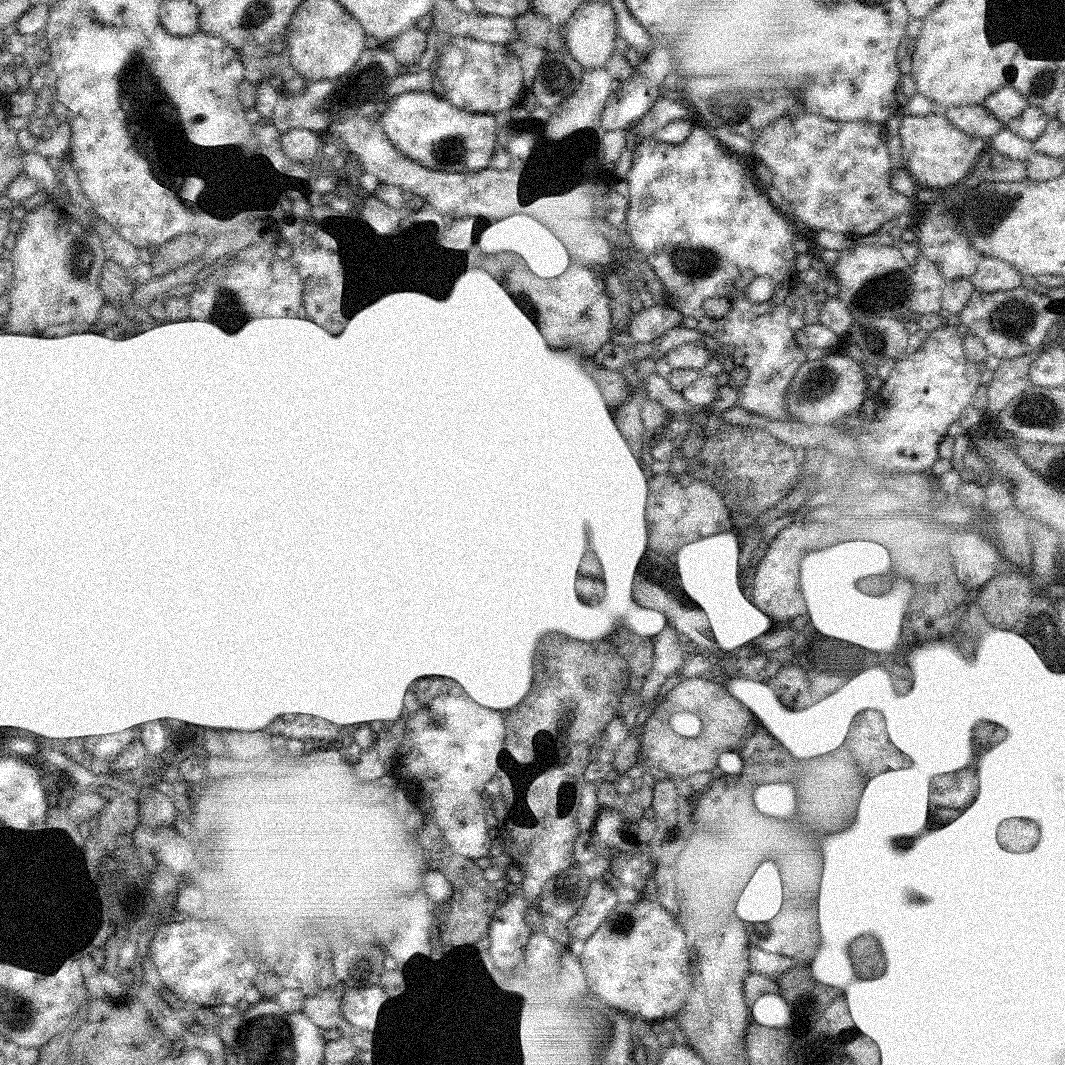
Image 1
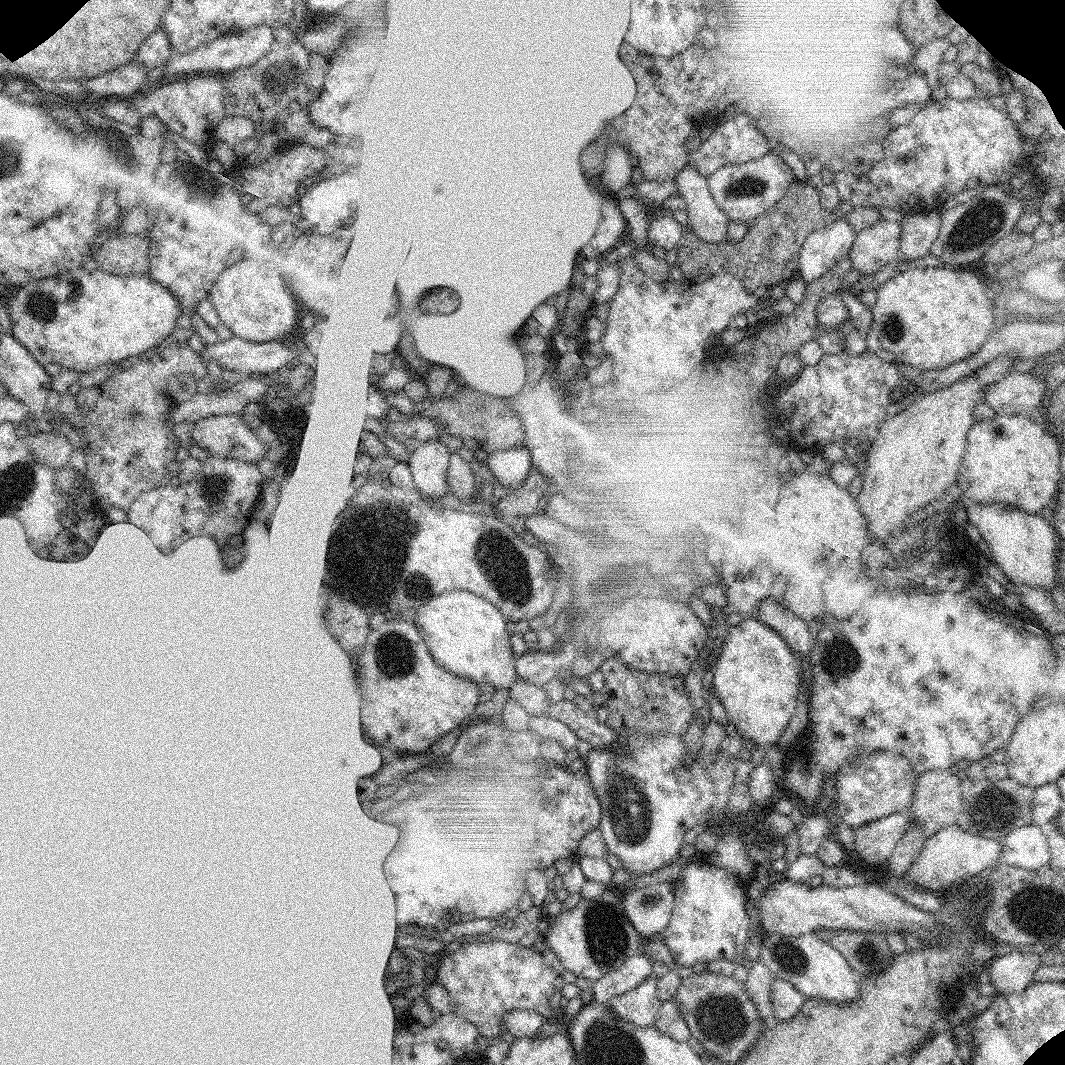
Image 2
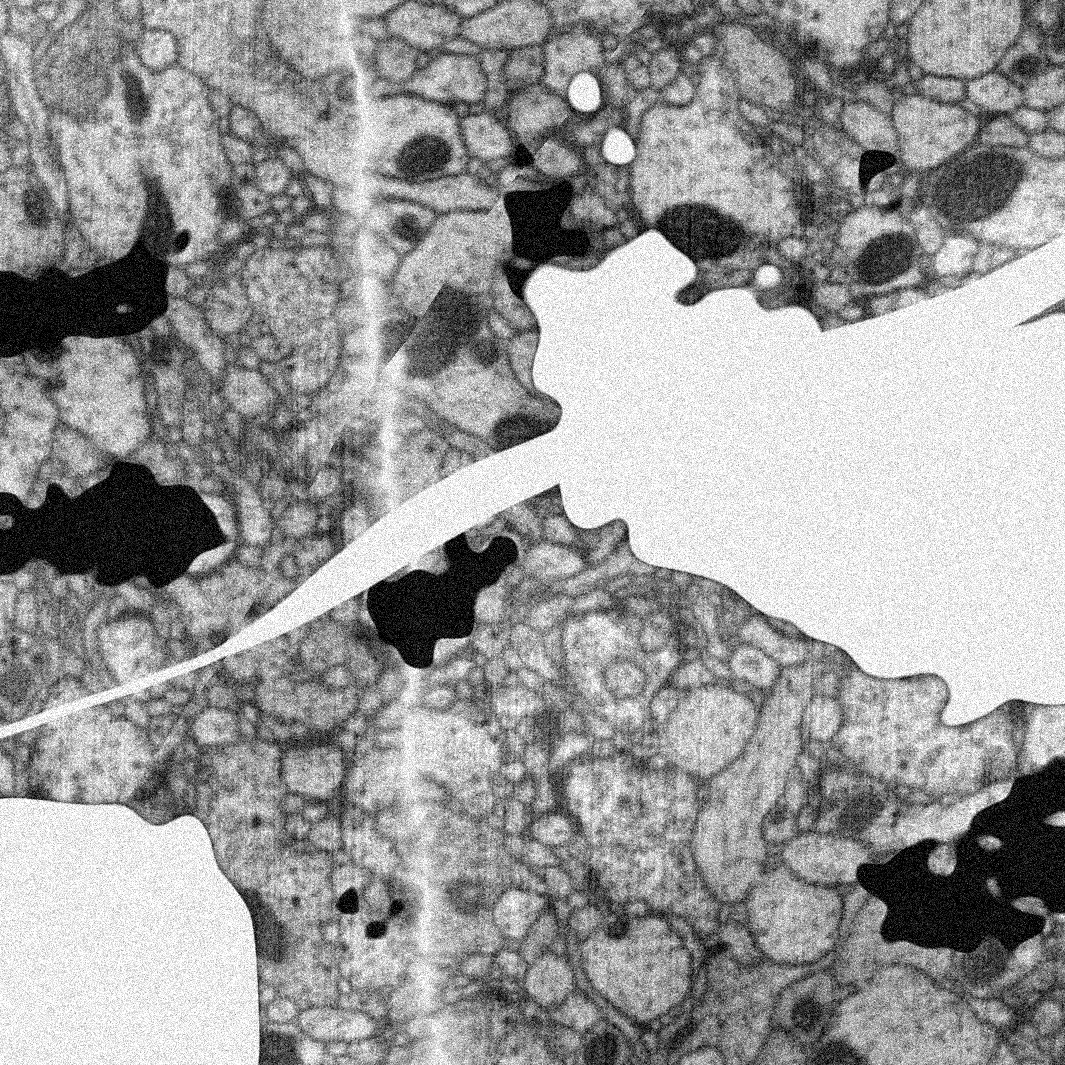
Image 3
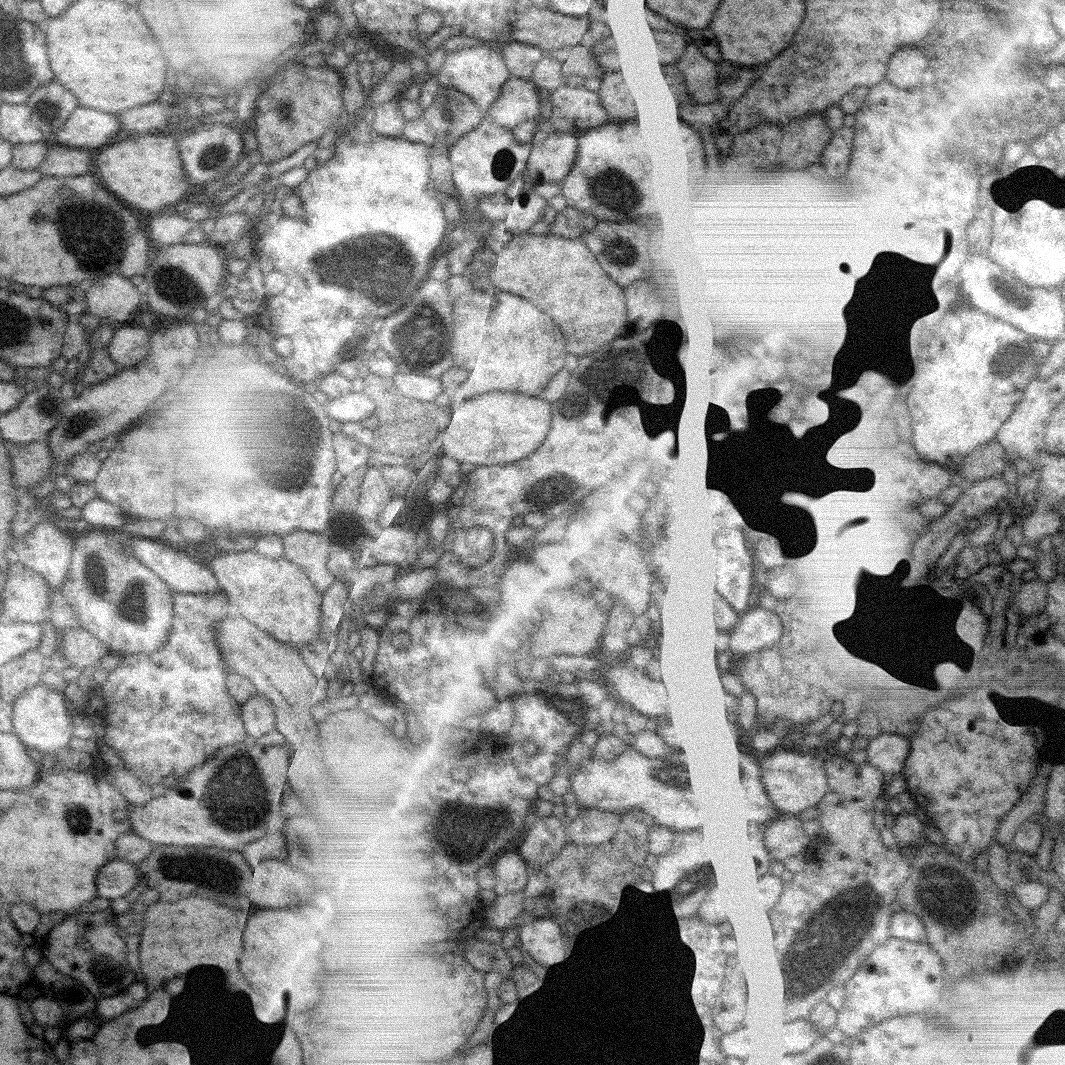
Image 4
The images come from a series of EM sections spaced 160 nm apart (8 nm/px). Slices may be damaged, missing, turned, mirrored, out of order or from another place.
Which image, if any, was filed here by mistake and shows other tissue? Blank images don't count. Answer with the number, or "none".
none

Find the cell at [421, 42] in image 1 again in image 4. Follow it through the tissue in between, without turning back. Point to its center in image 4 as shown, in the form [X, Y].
[624, 92]

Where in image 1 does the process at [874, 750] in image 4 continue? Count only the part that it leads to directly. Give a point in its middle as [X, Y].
[249, 743]

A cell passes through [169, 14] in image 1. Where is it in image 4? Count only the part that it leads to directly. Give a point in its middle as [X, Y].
[908, 66]

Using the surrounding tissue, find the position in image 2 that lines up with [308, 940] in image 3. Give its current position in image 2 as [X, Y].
[697, 100]

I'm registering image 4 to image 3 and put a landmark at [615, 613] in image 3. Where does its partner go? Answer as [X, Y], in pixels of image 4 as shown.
[444, 626]

